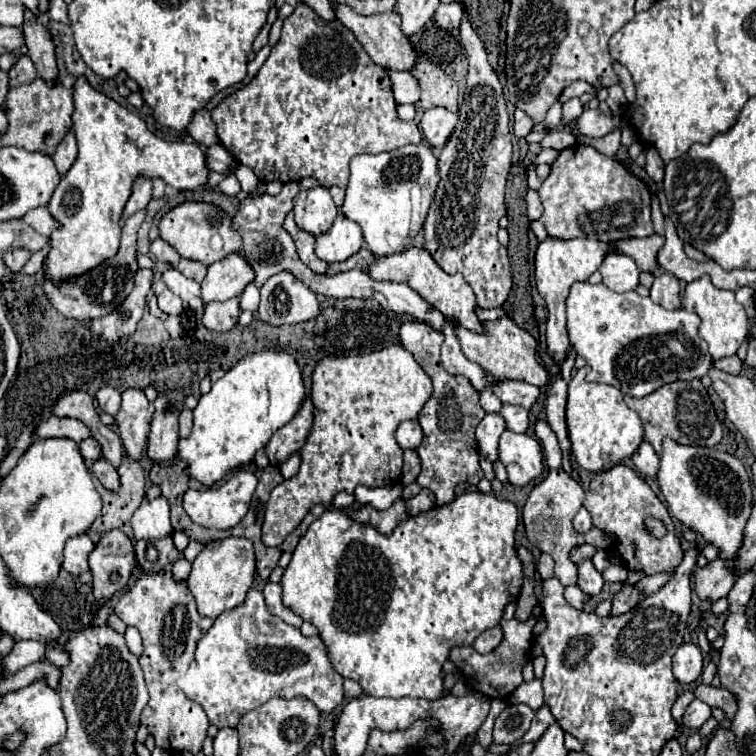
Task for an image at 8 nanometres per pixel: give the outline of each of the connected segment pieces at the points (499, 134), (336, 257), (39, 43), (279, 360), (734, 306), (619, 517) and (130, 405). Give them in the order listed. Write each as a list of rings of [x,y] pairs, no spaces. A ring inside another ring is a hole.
[[[463,11],[461,43],[467,51],[469,73],[459,123],[439,155],[439,187],[425,219],[425,249],[445,273],[461,273],[473,287],[477,305],[501,307],[511,291],[507,249],[499,245],[499,219],[505,215],[505,181],[511,169],[511,127],[501,83],[487,61],[487,53]]]
[[[339,215],[333,223],[333,227],[317,237],[315,253],[319,259],[327,263],[345,261],[351,255],[355,255],[363,247],[363,231],[361,227],[347,219],[345,215]]]
[[[29,9],[25,11],[23,33],[25,33],[25,43],[29,47],[29,57],[37,67],[37,75],[49,85],[55,85],[59,77],[59,69],[57,69],[53,39],[47,27]]]
[[[267,349],[239,361],[219,381],[213,383],[207,395],[201,395],[197,407],[193,409],[191,435],[187,439],[179,439],[177,457],[185,461],[187,475],[197,479],[205,487],[211,487],[215,481],[223,479],[223,475],[229,473],[231,469],[251,463],[255,453],[269,443],[271,435],[295,417],[303,401],[303,395],[305,395],[305,387],[303,387],[301,371],[289,353]]]
[[[703,275],[691,283],[685,285],[683,293],[683,309],[695,311],[701,317],[701,327],[699,327],[699,337],[709,343],[709,353],[717,361],[727,355],[735,355],[739,345],[747,339],[749,335],[749,321],[745,315],[745,309],[741,303],[735,301],[735,293],[729,289],[717,289],[709,275]]]
[[[615,465],[607,471],[597,473],[591,479],[583,507],[591,513],[595,527],[613,535],[613,543],[605,551],[613,551],[623,561],[623,567],[627,567],[629,571],[643,571],[645,575],[655,575],[663,571],[671,573],[679,565],[679,557],[685,555],[667,507],[659,501],[647,481],[627,465]],[[647,517],[661,519],[667,527],[667,533],[661,539],[653,537],[645,527]]]
[[[127,389],[123,393],[123,403],[115,415],[121,441],[127,449],[127,455],[139,461],[145,453],[147,433],[153,417],[153,403],[147,401],[141,389]]]

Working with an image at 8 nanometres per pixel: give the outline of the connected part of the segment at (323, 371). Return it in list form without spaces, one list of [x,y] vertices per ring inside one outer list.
[[[391,345],[381,351],[369,355],[351,355],[351,357],[325,357],[315,365],[311,385],[311,401],[313,401],[313,427],[299,451],[301,467],[299,473],[271,491],[265,509],[263,533],[261,539],[269,547],[279,547],[283,539],[303,521],[309,509],[317,503],[329,507],[333,497],[339,491],[353,493],[357,485],[367,487],[385,487],[397,485],[403,467],[403,449],[395,441],[395,431],[399,423],[407,419],[417,419],[421,407],[431,397],[433,385],[415,357],[403,345]]]

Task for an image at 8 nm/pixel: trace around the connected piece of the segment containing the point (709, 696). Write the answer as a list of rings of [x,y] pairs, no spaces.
[[[699,685],[695,689],[695,697],[701,699],[703,703],[707,703],[709,707],[719,707],[725,711],[725,717],[731,721],[735,717],[737,711],[737,699],[725,689],[725,687],[707,687],[707,685]]]

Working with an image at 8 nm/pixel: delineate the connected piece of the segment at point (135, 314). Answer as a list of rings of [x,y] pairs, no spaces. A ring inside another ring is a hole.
[[[139,269],[135,273],[135,285],[131,295],[127,295],[127,299],[113,313],[89,321],[89,331],[93,331],[109,343],[123,341],[125,337],[133,335],[137,321],[141,319],[145,310],[146,297],[151,289],[151,277],[151,269]]]

